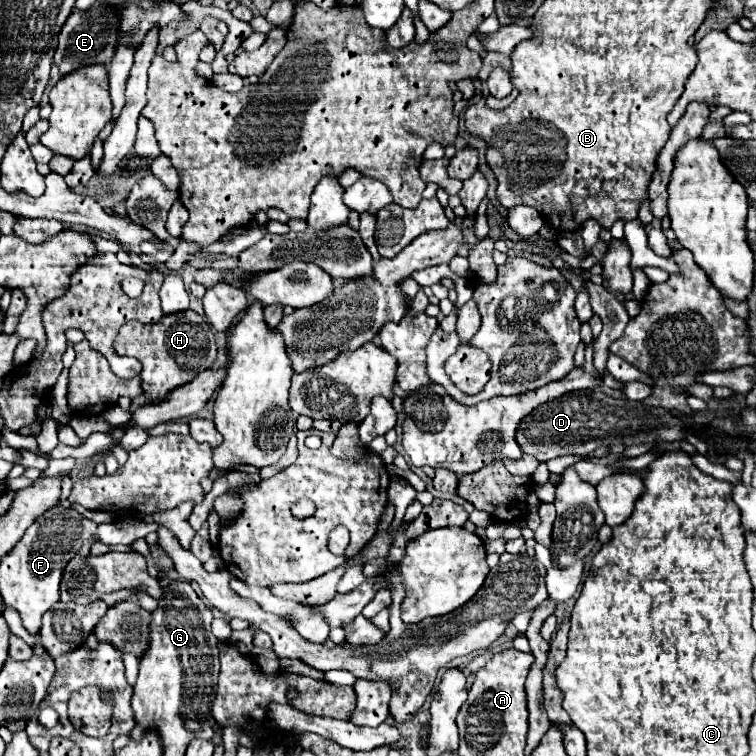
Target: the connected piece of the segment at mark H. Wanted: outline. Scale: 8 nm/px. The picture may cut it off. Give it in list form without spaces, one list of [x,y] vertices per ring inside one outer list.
[[[194,310],[166,314],[156,324],[128,322],[120,328],[114,340],[114,350],[120,356],[132,356],[142,362],[142,388],[150,400],[162,400],[170,390],[190,382],[198,372],[210,368],[216,360],[212,326]]]

